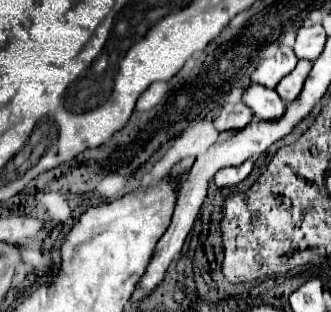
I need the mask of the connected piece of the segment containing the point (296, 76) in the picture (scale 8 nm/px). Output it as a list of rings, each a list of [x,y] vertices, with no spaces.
[[[299,60],[297,68],[295,68],[289,76],[285,76],[285,80],[281,80],[281,84],[275,88],[277,94],[281,96],[281,100],[285,100],[285,102],[297,100],[297,96],[301,94],[303,82],[305,82],[305,78],[309,76],[309,72],[311,72],[311,62]]]

